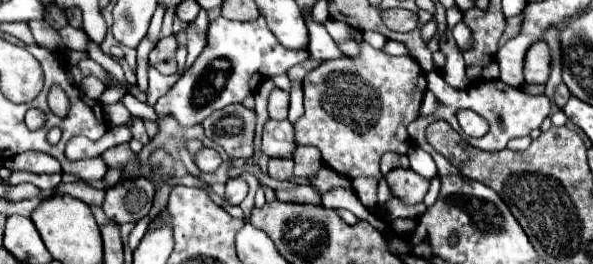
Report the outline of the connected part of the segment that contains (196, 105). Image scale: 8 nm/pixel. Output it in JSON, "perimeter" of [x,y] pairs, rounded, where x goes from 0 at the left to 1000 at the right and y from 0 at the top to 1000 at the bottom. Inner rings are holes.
{"perimeter":[[[368,64],[351,102],[354,170],[334,208],[327,246],[307,277],[293,330],[263,383],[260,413],[266,458],[280,436],[290,436],[304,481],[324,481],[354,443],[364,413],[374,413],[388,390],[411,383],[422,352],[432,345],[435,314],[445,292],[476,284],[492,246],[519,223],[519,186],[489,193],[469,163],[462,125],[449,102],[445,64],[432,80],[388,80]],[[371,223],[384,231],[384,254],[371,246]]]}

